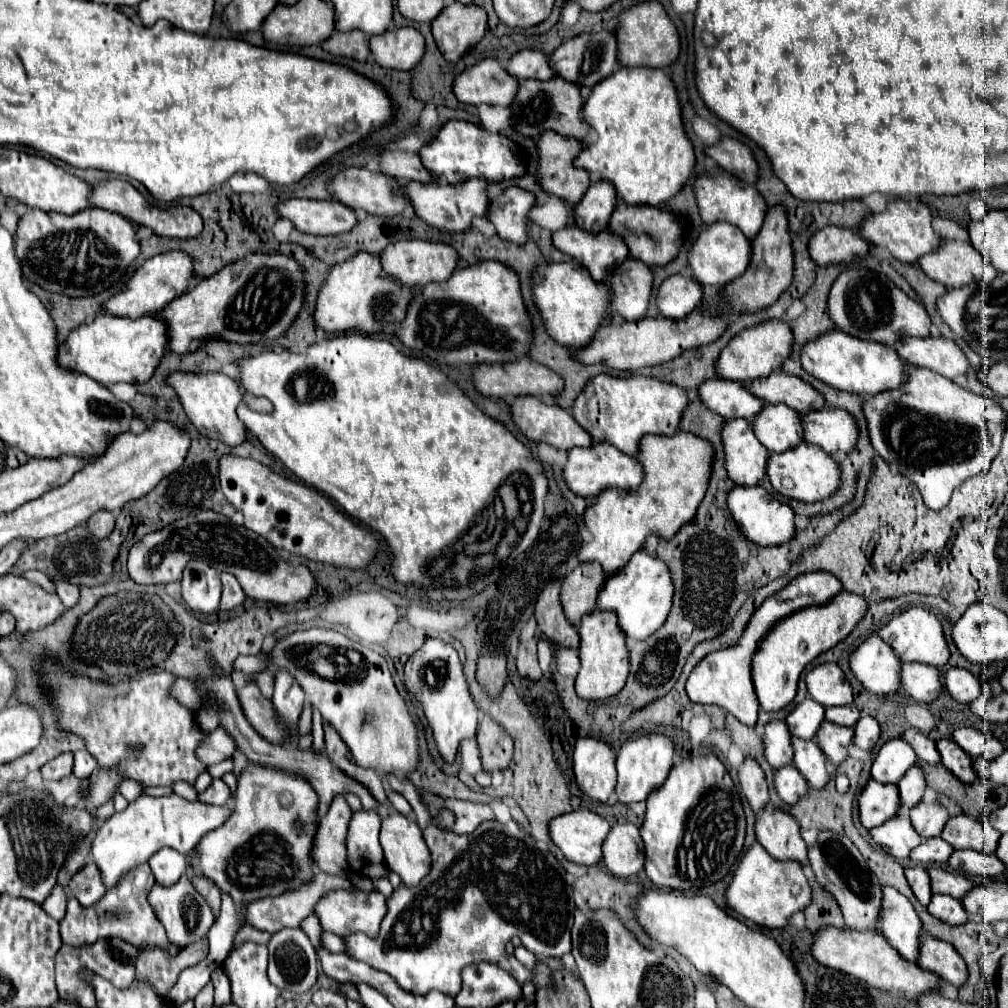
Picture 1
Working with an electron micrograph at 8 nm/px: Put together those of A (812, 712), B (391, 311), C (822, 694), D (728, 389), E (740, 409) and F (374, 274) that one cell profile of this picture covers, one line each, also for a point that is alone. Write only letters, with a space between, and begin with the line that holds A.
A
B F
C
D E

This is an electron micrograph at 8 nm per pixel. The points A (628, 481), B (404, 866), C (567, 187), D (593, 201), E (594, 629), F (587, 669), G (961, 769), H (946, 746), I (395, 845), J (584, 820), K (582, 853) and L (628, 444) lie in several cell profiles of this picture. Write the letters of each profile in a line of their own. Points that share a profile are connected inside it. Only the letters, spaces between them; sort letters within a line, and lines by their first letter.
A
B I
C
D
E F
G H
J K
L

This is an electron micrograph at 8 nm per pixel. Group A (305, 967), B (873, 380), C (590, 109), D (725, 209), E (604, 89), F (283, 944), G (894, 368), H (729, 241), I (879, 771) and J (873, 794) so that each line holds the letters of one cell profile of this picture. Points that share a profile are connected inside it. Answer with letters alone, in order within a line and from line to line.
A F
B G
C E
D
H
I
J

